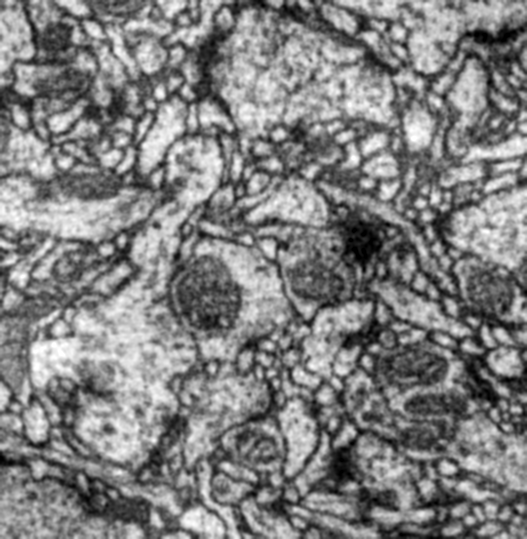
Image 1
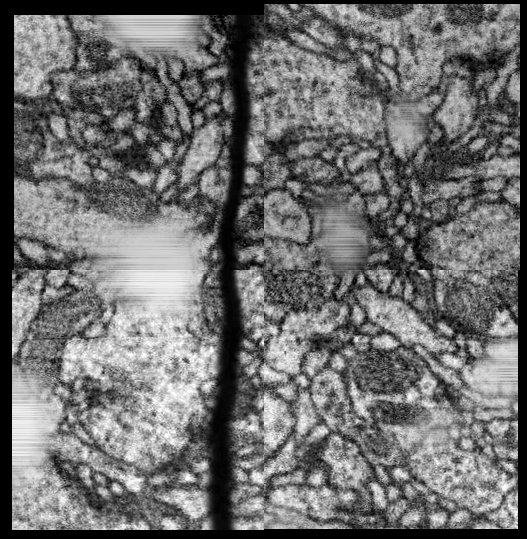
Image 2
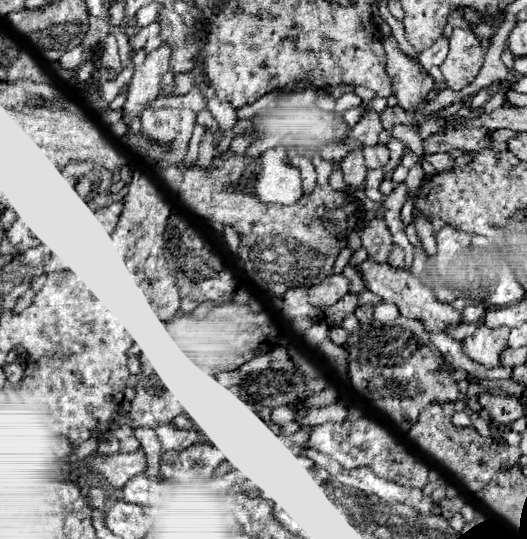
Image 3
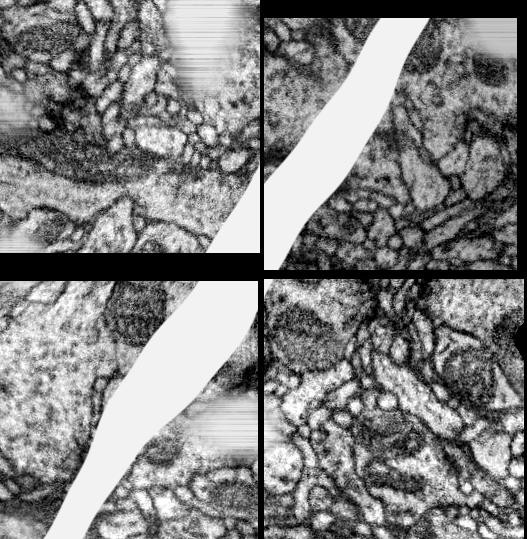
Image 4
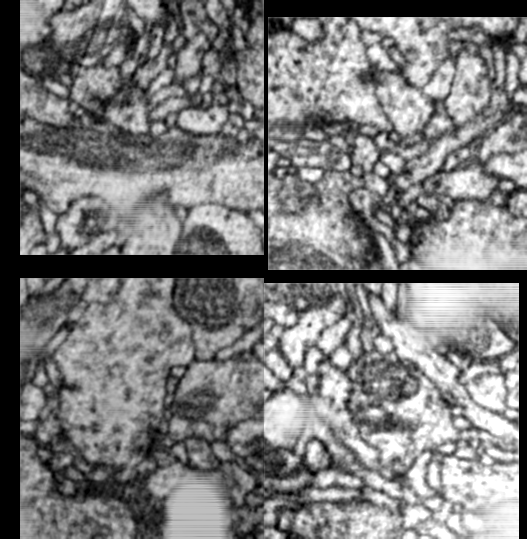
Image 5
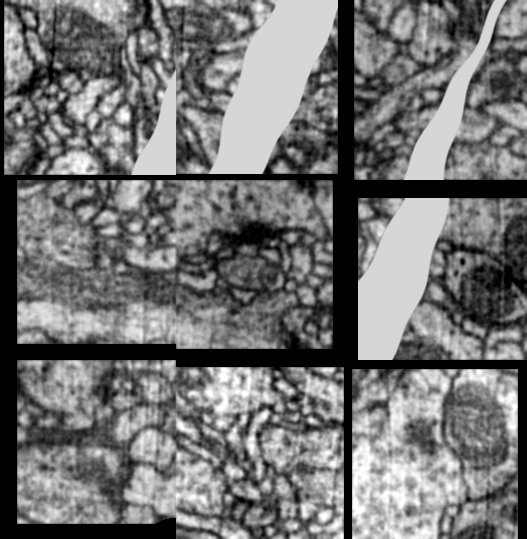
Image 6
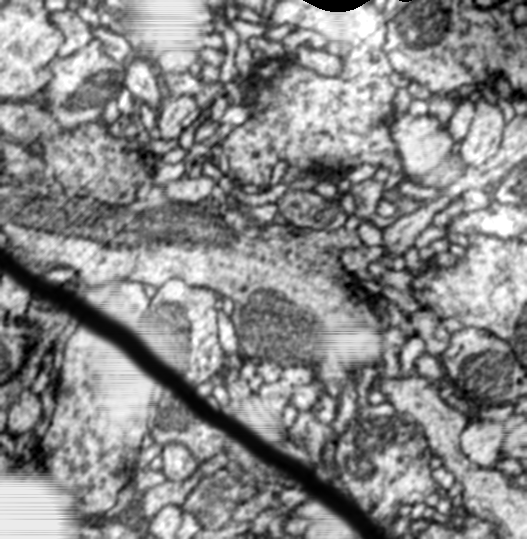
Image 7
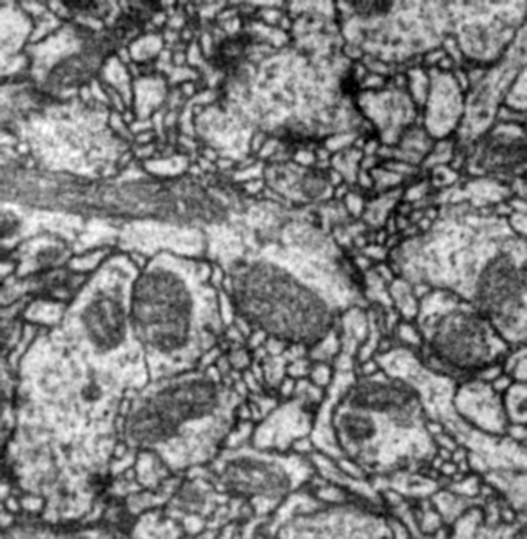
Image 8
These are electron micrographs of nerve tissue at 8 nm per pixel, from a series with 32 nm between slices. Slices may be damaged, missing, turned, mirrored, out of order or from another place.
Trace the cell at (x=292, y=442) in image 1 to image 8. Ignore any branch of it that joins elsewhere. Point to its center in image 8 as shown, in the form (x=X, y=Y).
(x=293, y=420)

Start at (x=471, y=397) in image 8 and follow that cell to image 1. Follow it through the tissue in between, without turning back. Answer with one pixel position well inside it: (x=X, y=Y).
(x=507, y=363)

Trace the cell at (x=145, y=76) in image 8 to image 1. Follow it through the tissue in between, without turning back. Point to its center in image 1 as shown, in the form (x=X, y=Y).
(x=171, y=123)

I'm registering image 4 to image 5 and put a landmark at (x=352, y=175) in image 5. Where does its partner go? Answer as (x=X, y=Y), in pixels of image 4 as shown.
(x=364, y=249)

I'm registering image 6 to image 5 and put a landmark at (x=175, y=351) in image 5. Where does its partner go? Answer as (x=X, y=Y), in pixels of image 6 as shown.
(x=447, y=489)

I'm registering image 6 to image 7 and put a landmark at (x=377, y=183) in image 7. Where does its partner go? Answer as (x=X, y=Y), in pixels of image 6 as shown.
(x=308, y=244)

